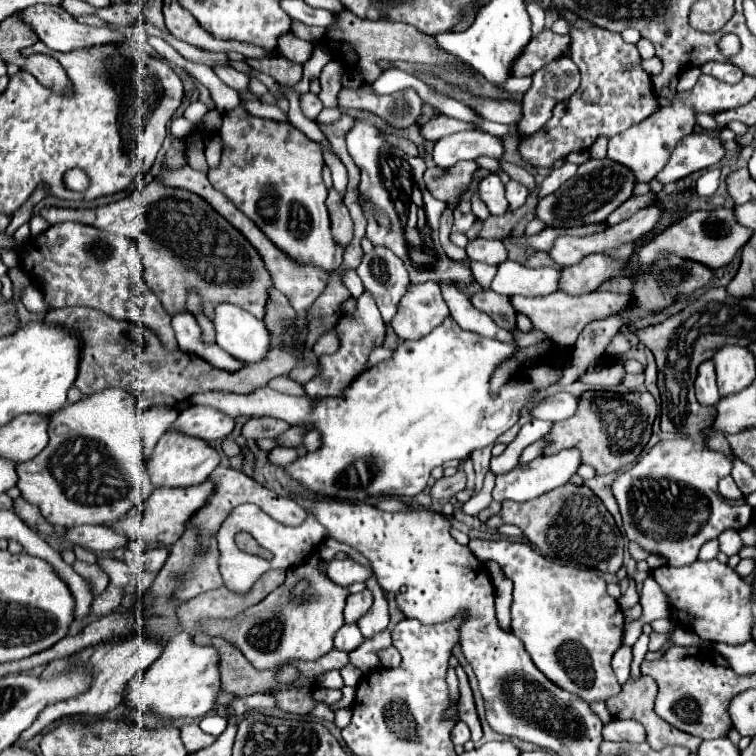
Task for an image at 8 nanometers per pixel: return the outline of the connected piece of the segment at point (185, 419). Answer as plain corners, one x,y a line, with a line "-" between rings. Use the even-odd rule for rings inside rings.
190,406
178,414
168,432
178,430
186,436
196,436
204,438
206,442
214,442
226,438
232,432
232,428
234,420
224,416
222,412
208,406

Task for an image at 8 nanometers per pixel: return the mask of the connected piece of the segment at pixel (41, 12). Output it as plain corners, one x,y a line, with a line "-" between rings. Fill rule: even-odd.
36,4
36,6
28,6
26,10
18,12
20,18
26,18
26,22
30,22
30,26
34,26
34,32
38,34
38,38
52,50
60,50
60,52
70,52
76,48
86,48
86,46
94,46
94,44
106,44
106,42
114,42
120,44
124,42
124,34
120,34
118,30
110,30
110,28
92,28
88,24
80,24
74,16
70,16
64,8
60,6
50,6
50,4

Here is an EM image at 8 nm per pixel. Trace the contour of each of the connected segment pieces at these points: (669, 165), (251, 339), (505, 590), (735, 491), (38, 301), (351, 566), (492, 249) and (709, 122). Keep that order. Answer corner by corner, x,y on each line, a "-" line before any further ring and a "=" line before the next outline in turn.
692,132
674,148
670,160
666,162
664,170
658,172
656,180
662,184
676,182
696,170
708,168
720,162
724,156
720,138
710,138
706,132
=
234,304
216,306
214,326
218,346
244,364
264,360
272,348
266,324
=
486,562
492,582
496,586
496,616
502,628
510,630
510,604
512,604
512,582
504,576
496,562
=
726,476
726,478
720,480
718,492
720,492
724,498
730,498
730,500
738,500
738,498
744,496
744,494
740,492
740,488
736,486
736,482
732,480
732,476
=
28,286
24,290
22,304
26,306
26,310
30,310
34,314
46,314
46,312
50,312
50,306
46,306
46,302
42,302
42,292
36,290
34,286
=
352,558
346,560
330,560
328,568
326,568
326,576
338,584
338,586
348,586
350,582
364,582
372,572
364,566
360,566
358,562
354,562
=
476,238
466,246
466,252
472,260
484,262
484,264
494,264
498,266
508,258
506,244
502,240
488,240
488,238
=
697,114
696,115
696,123
702,129
711,128
711,129
714,129
714,130
716,130
718,132
721,131
722,129
725,129
726,128
726,126
718,124
713,119
712,116
707,115
707,114
703,114
703,117
702,117
702,114

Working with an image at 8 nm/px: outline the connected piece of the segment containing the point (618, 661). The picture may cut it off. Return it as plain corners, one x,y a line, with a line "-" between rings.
620,646
612,658
612,668
620,684
624,684
630,678
630,664
632,664
632,648

